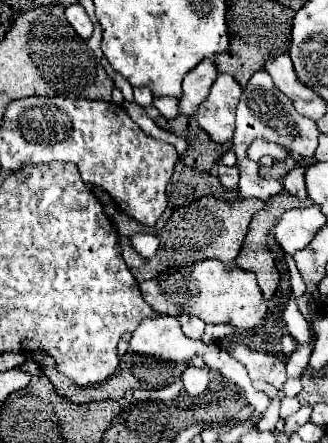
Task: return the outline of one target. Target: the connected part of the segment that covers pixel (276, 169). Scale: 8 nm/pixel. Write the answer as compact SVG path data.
M288 156L284 162L274 162L270 168L264 168L264 166L260 166L260 174L262 174L262 178L284 178L292 168L296 166L296 162Z

